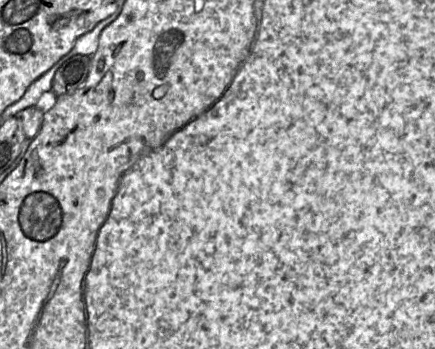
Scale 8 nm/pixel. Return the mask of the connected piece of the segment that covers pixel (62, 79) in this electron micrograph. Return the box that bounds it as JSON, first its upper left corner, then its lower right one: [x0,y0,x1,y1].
[53,54,91,97]

